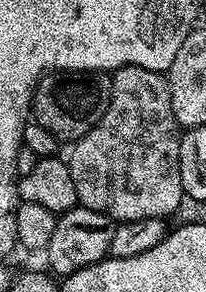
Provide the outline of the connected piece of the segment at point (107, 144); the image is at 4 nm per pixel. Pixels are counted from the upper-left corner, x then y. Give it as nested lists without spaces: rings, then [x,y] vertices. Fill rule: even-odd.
[[[120,67],[111,75],[111,100],[105,117],[85,133],[85,137],[74,140],[69,158],[73,173],[73,185],[77,189],[78,206],[97,209],[119,223],[142,219],[166,220],[182,203],[185,203],[179,168],[179,140],[181,128],[173,117],[171,94],[166,78],[158,71],[140,67]]]

